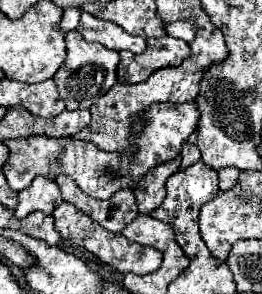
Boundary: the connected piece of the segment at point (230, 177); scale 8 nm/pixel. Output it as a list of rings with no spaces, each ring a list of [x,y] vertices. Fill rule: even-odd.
[[[227,167],[227,169],[221,169],[219,171],[219,187],[221,187],[221,191],[229,191],[229,189],[233,189],[235,185],[237,185],[237,181],[239,181],[239,175],[241,175],[241,171],[239,169],[231,169],[231,167]]]

